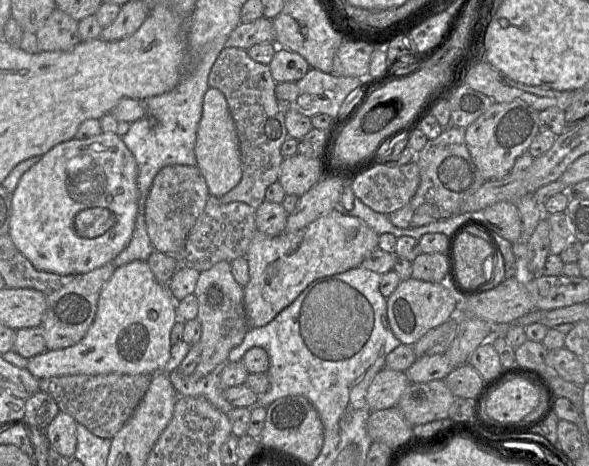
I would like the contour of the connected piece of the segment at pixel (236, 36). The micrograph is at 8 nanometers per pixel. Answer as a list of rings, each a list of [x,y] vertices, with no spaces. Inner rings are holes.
[[[261,17],[250,23],[240,23],[229,35],[227,47],[248,50],[261,43],[275,43],[275,30],[272,20]]]

